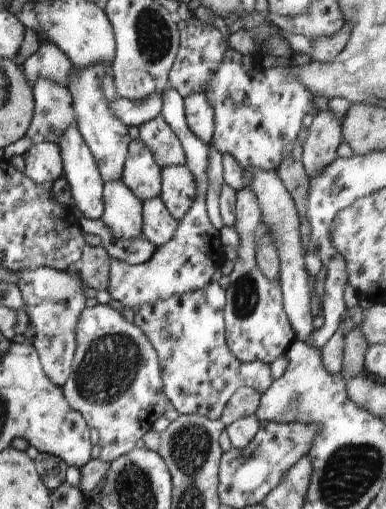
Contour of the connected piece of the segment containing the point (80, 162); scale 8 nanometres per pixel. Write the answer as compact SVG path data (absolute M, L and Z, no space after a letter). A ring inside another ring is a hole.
M76 126L68 130L57 144L61 150L63 160L63 177L68 181L74 205L80 209L86 218L98 220L103 216L106 203L103 201L103 189L105 184L100 174L98 163L90 152L86 141Z

